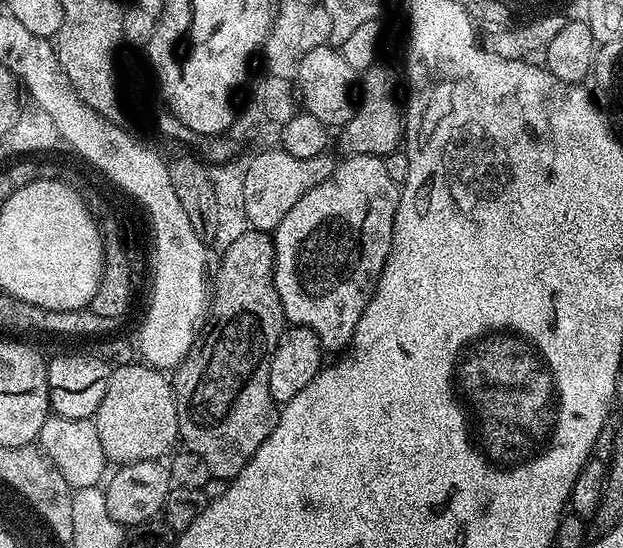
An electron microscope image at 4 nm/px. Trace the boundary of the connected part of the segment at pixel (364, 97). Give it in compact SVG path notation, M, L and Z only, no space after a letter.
M377 63L363 73L358 85L358 104L355 106L354 115L348 124L339 130L340 145L348 149L344 151L349 154L368 153L371 157L384 158L401 144L406 117L402 112L401 102L399 105L392 94L396 89L395 83L392 82L392 73L383 69L382 65Z

